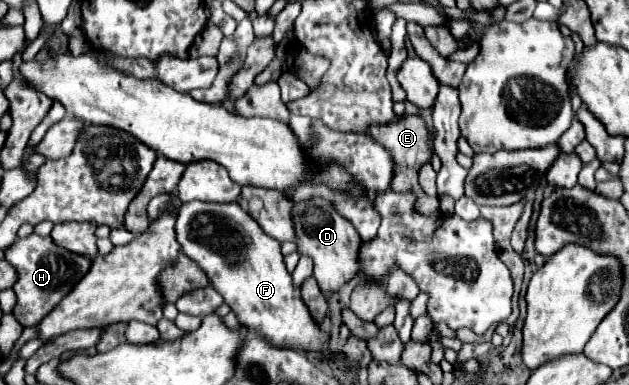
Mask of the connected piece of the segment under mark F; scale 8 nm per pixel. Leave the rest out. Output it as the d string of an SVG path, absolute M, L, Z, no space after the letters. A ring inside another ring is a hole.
M202 201L184 203L176 219L176 237L182 251L204 269L214 289L224 297L224 303L250 333L264 337L274 347L304 353L316 363L340 359L348 365L344 353L324 351L330 333L312 319L306 303L298 295L292 275L286 271L280 241L266 235L236 201L228 205Z

